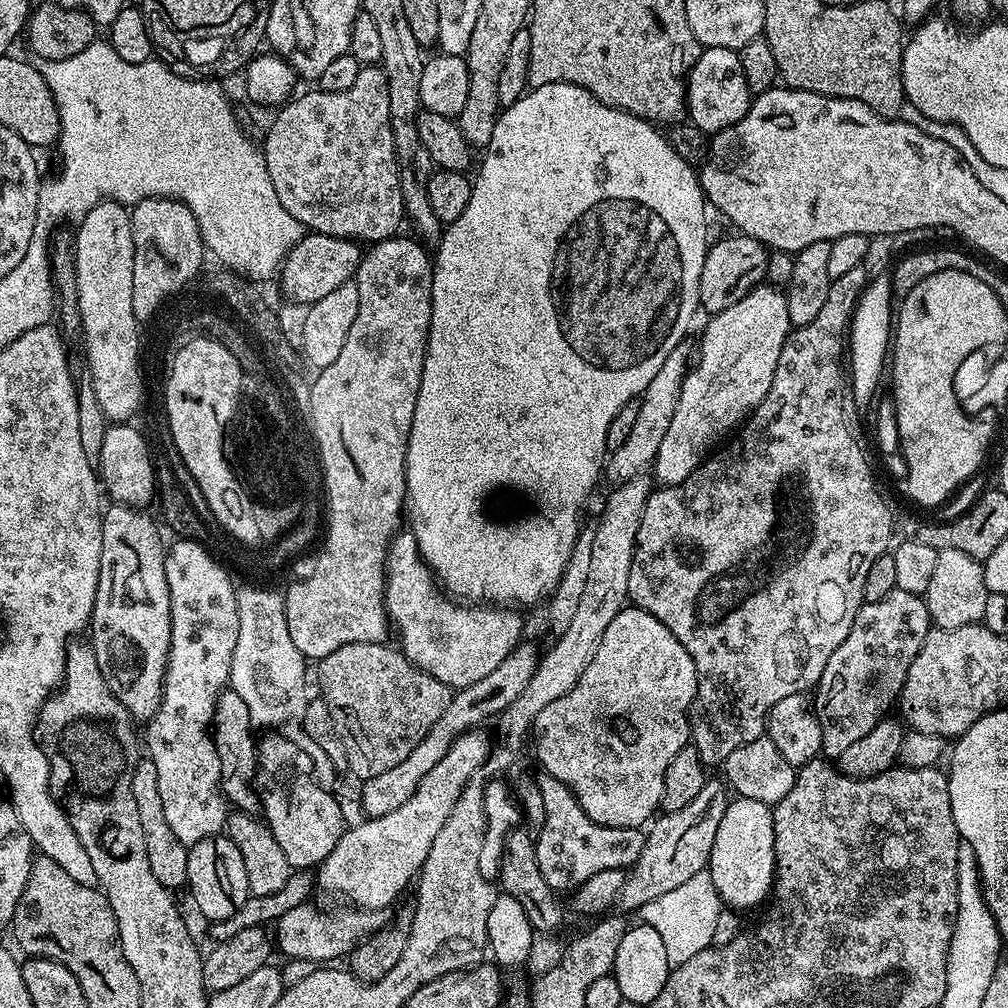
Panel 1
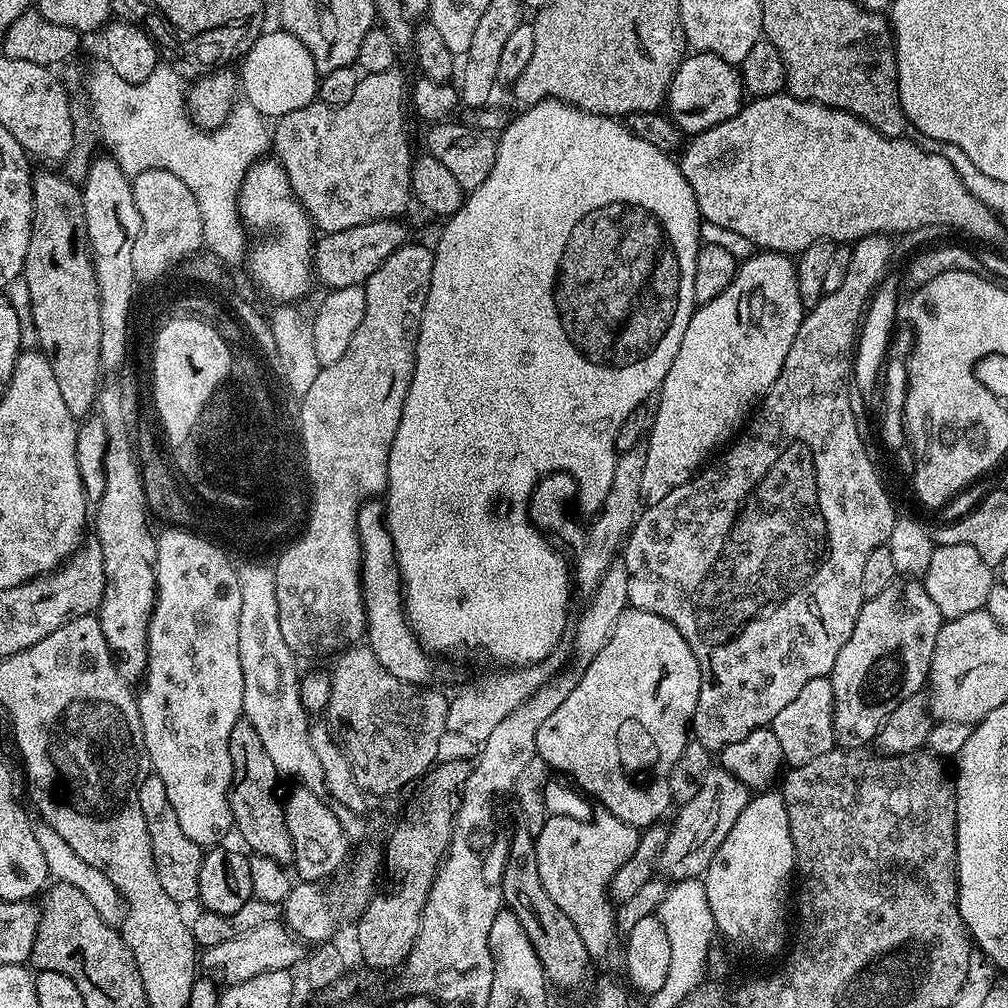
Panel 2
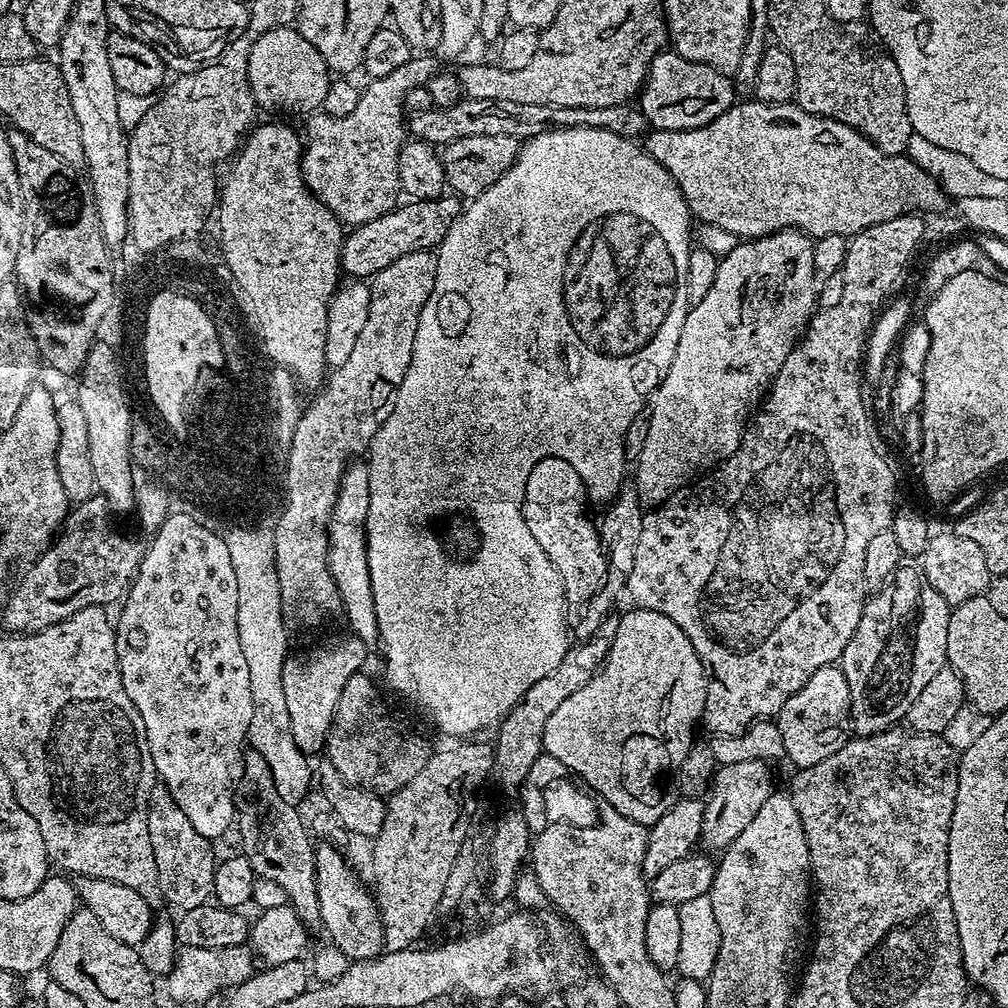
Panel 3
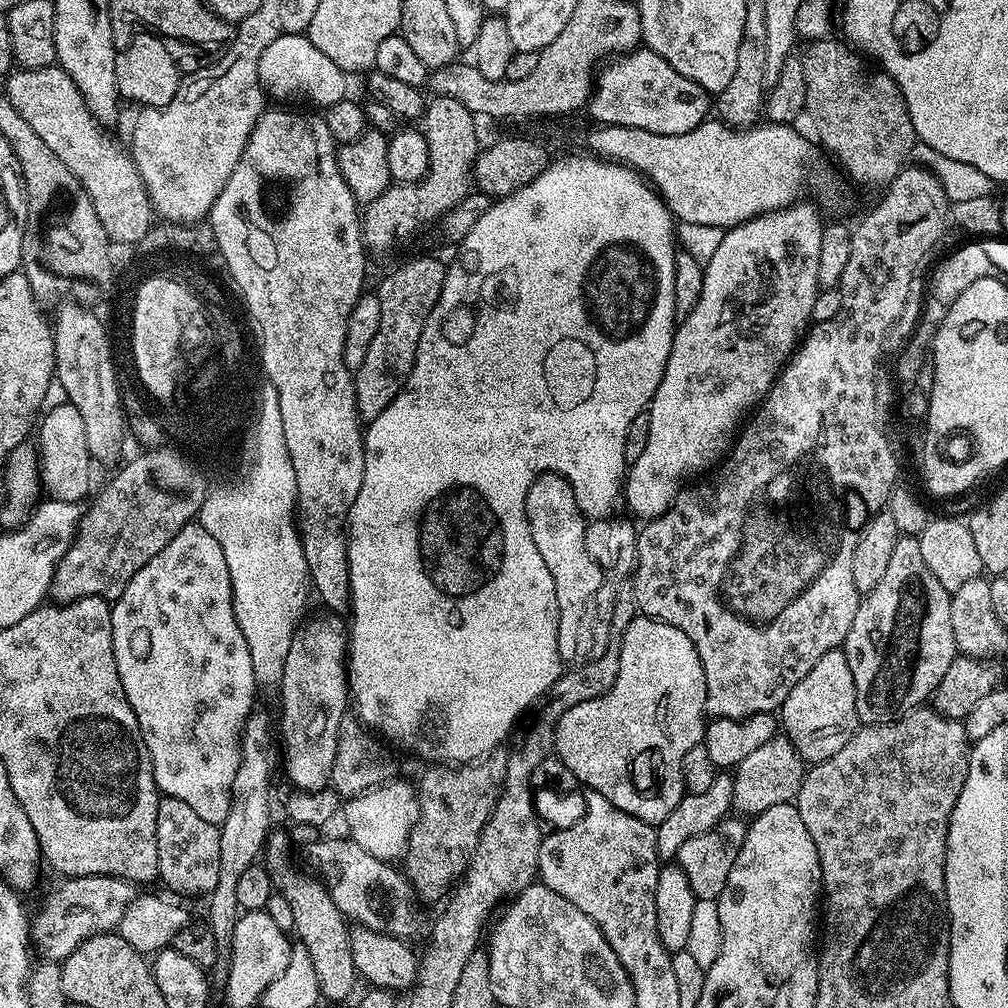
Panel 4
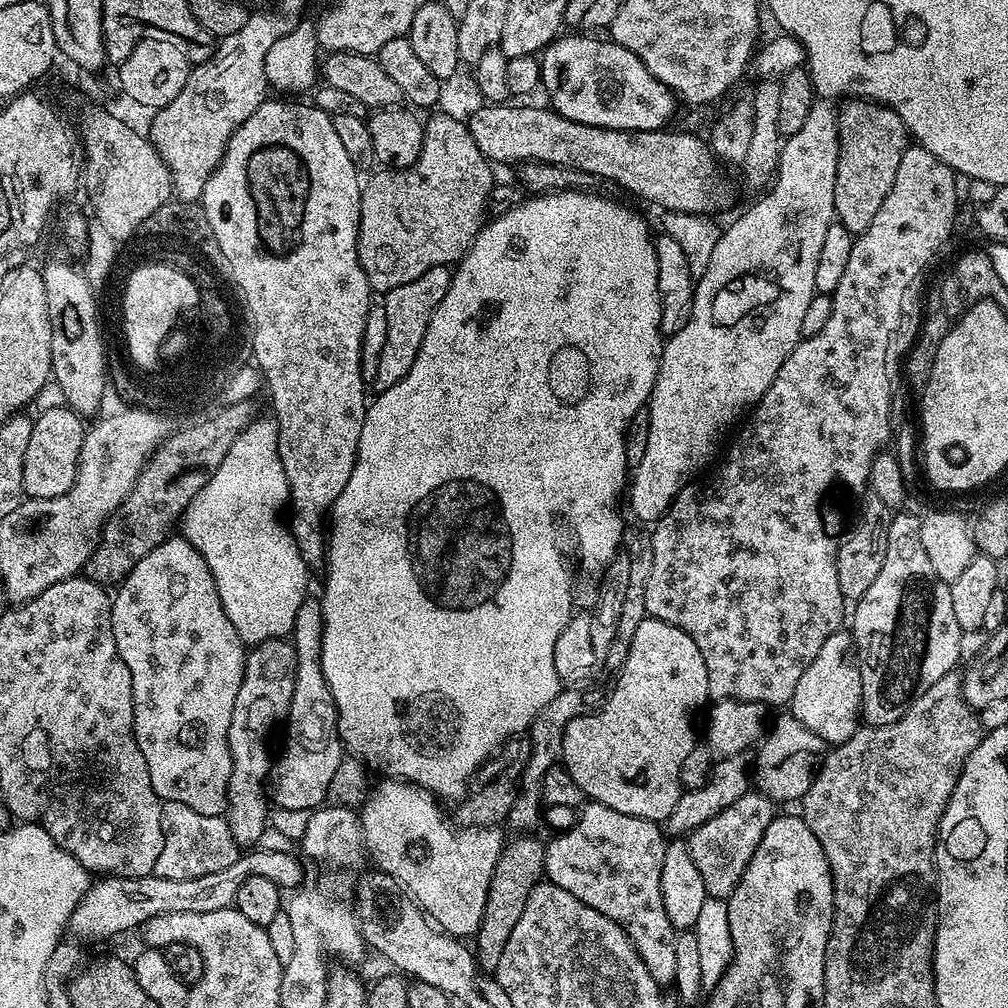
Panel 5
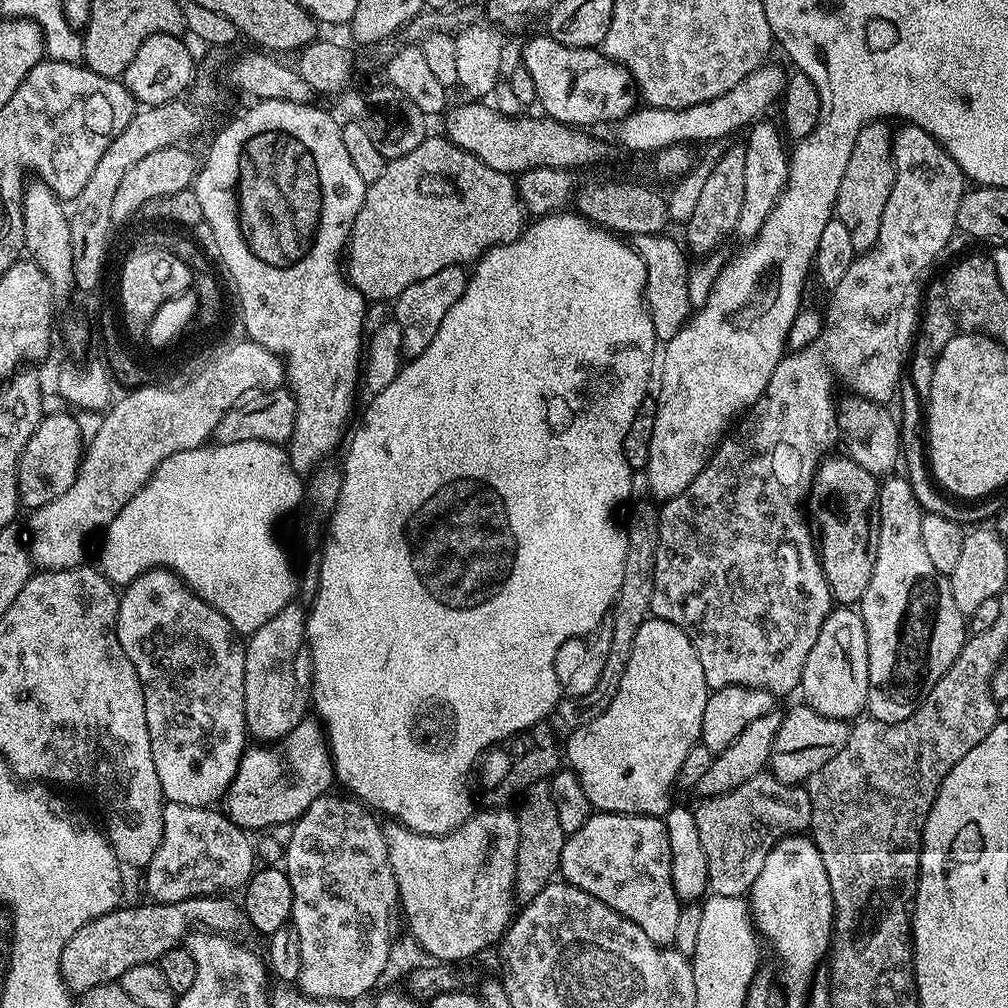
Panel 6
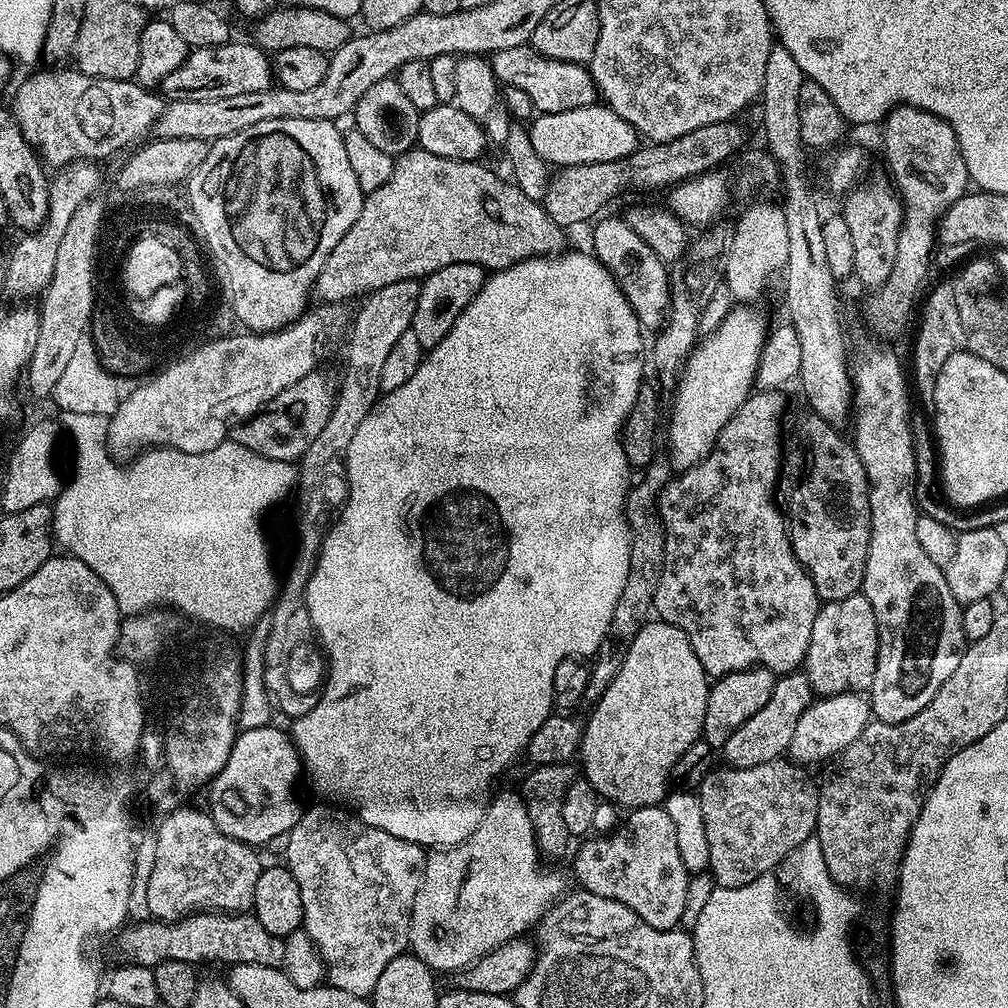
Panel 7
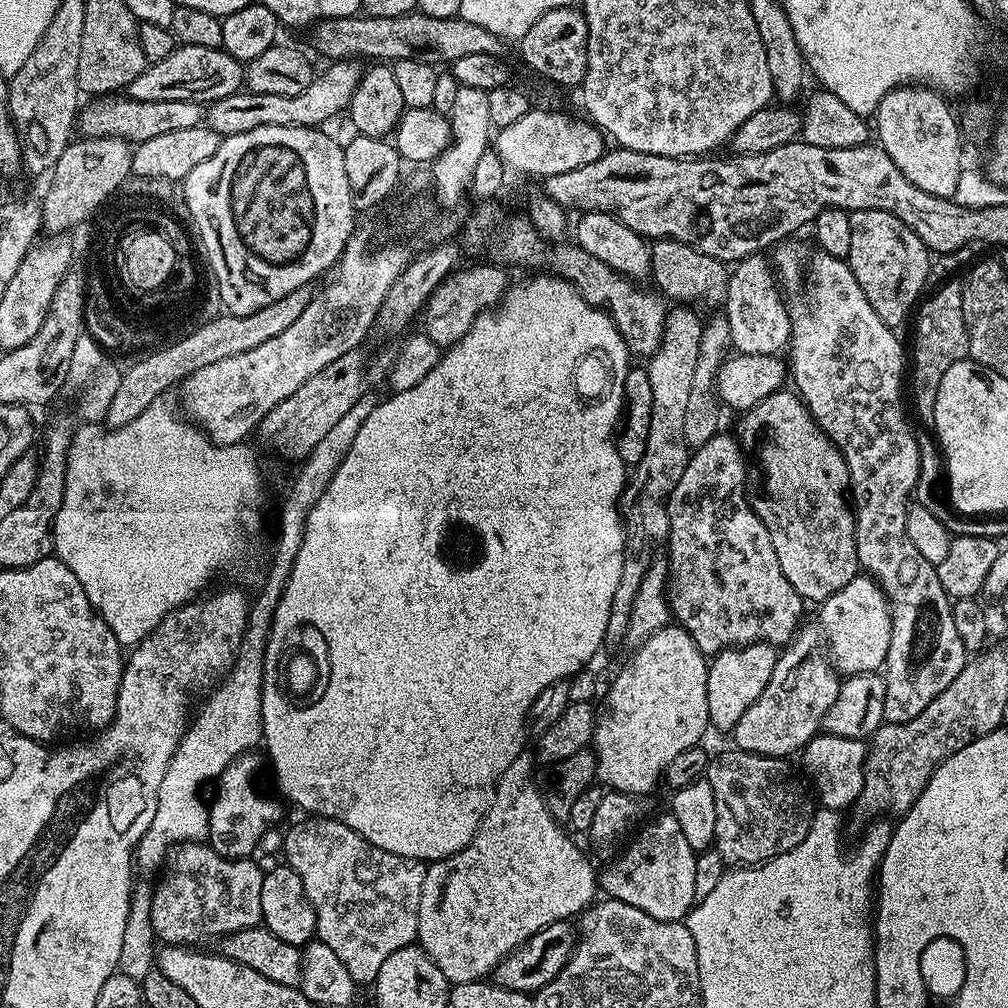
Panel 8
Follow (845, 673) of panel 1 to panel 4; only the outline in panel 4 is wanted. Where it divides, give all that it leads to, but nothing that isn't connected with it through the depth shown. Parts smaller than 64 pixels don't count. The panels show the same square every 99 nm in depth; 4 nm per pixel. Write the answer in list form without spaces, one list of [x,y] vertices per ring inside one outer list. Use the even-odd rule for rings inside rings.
[[[901,535],[894,546],[886,574],[878,586],[861,599],[858,614],[854,614],[854,626],[846,634],[842,651],[850,662],[850,674],[854,674],[856,691],[856,715],[861,725],[888,724],[905,712],[911,712],[923,705],[924,700],[935,693],[942,674],[950,670],[950,662],[958,654],[954,642],[954,626],[950,626],[950,602],[952,597],[938,578],[930,574],[930,566],[922,559],[922,546],[915,536]]]

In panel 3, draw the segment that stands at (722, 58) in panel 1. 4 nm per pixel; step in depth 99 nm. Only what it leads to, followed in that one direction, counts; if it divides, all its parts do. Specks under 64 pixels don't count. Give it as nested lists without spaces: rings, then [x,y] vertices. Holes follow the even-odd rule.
[[[665,50],[653,58],[652,65],[648,68],[648,77],[640,89],[638,107],[653,129],[661,132],[688,132],[691,128],[701,128],[714,122],[714,118],[726,114],[726,110],[737,103],[736,92],[738,93],[737,85],[729,73],[719,72],[698,62],[690,62],[675,50]]]

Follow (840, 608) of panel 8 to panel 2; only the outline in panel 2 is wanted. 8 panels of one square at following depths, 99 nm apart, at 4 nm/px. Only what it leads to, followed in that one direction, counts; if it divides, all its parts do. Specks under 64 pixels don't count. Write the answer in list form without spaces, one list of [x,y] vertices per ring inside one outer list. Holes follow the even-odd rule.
[[[827,676],[814,678],[814,682],[806,682],[788,705],[778,713],[770,725],[774,738],[778,738],[778,746],[782,746],[785,765],[797,768],[806,766],[806,762],[814,762],[821,754],[826,754],[837,747],[834,734],[834,690],[831,679]]]

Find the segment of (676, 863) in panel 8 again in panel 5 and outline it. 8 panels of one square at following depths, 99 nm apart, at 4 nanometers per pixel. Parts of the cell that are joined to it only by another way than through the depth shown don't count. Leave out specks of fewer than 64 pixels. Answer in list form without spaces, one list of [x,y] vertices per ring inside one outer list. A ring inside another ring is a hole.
[[[595,802],[585,803],[578,815],[573,828],[547,841],[544,850],[547,883],[570,890],[578,902],[586,902],[598,914],[606,914],[606,918],[618,922],[638,950],[646,970],[662,986],[671,985],[678,930],[666,918],[666,906],[662,906],[662,854],[666,836],[661,825],[654,820],[618,814],[618,810]]]

